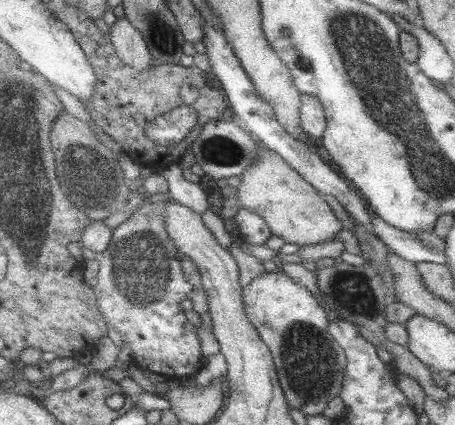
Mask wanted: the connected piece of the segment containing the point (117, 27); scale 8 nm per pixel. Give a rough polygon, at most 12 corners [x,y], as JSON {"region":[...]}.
{"region":[[125,17],[109,34],[131,67],[149,70],[153,55],[144,35]]}

